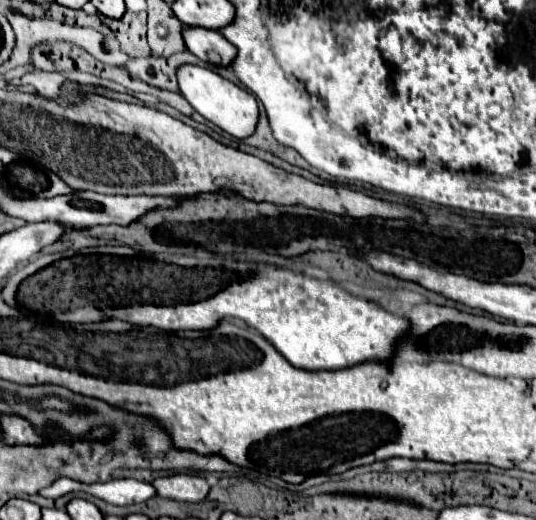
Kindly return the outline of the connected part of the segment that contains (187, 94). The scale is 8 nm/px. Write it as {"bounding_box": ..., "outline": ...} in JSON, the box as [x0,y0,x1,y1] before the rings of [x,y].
{"bounding_box":[177,66,259,138],"outline":[[[181,66],[177,70],[177,78],[179,78],[179,88],[183,98],[209,122],[217,124],[221,130],[225,130],[227,134],[235,136],[235,138],[249,138],[255,132],[257,120],[259,120],[259,108],[257,108],[257,100],[253,94],[249,94],[247,90],[239,88],[237,84],[225,80],[223,76],[215,74],[209,68],[201,68],[201,66]]]}

